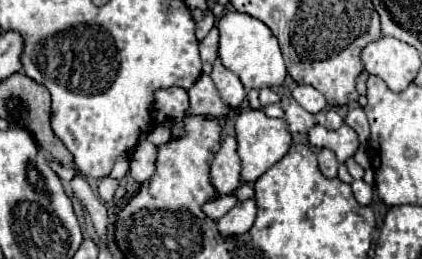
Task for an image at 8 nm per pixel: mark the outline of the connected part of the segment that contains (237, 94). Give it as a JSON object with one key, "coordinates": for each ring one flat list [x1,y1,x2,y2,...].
{"coordinates":[[217,59,217,61,213,63,211,79,213,79,213,83,217,85,217,89,219,89,219,93,221,93,221,99,223,99,231,109,237,109,237,107,245,101,247,93,245,93,245,89,243,89,243,83,239,81,239,77,237,77,235,73,231,73,229,69,225,69,225,67,221,65,221,59]]}

